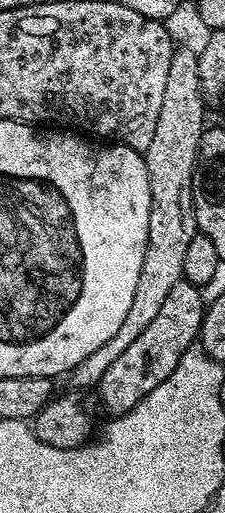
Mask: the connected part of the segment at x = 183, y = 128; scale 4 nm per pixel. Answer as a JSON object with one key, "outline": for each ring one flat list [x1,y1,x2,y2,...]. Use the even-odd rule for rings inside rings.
{"outline":[[174,49,171,69,167,72,167,84,163,91,163,105,159,121,155,124,155,137,143,152,147,164,147,176,151,184,151,216,147,228,147,248,143,256,143,268,139,268,139,284,135,284,135,297,122,326,96,352,91,352,83,364,71,371,71,379,77,386,96,387,103,372,123,356,123,351,134,342,155,320,159,308,167,300,167,292,183,281,183,259,192,238,199,233,193,211,193,173,201,136,207,129,205,105,207,99,199,84,199,60,195,52]]}

